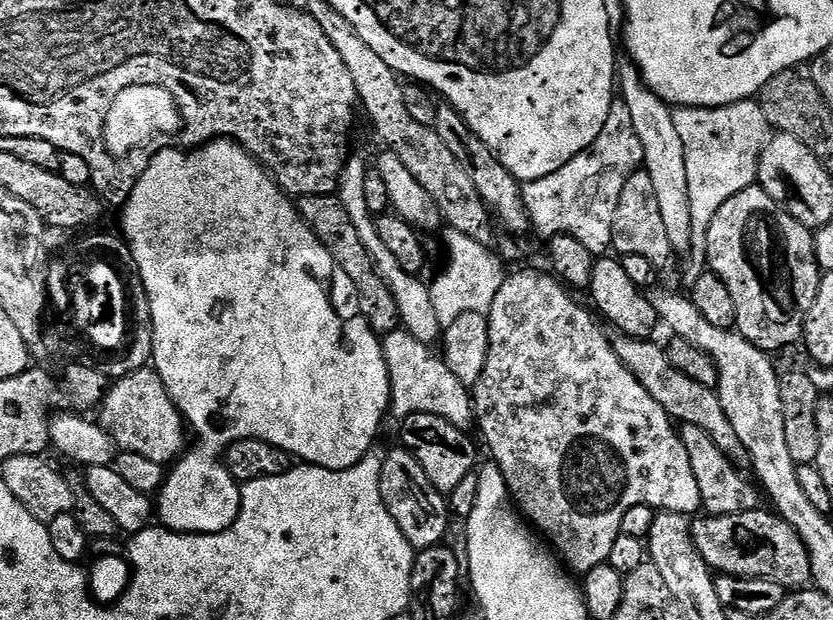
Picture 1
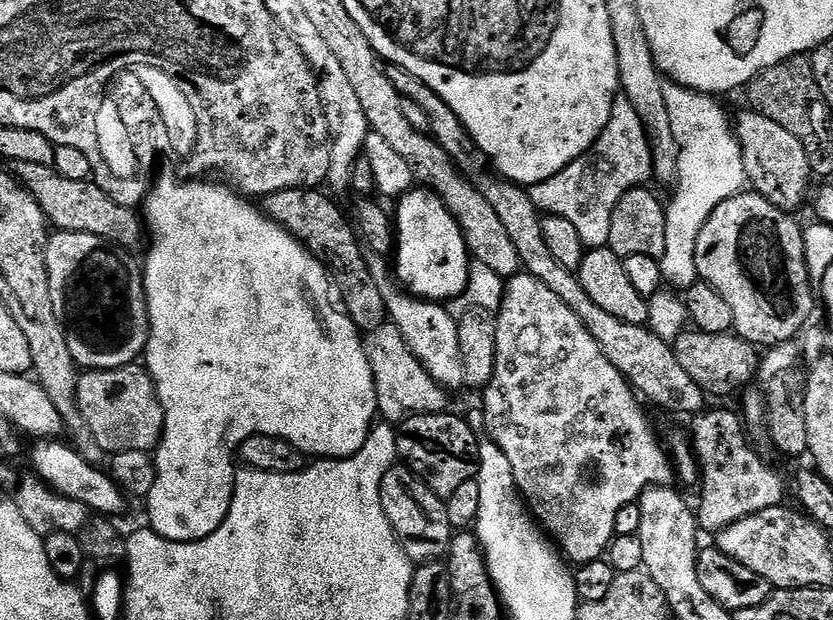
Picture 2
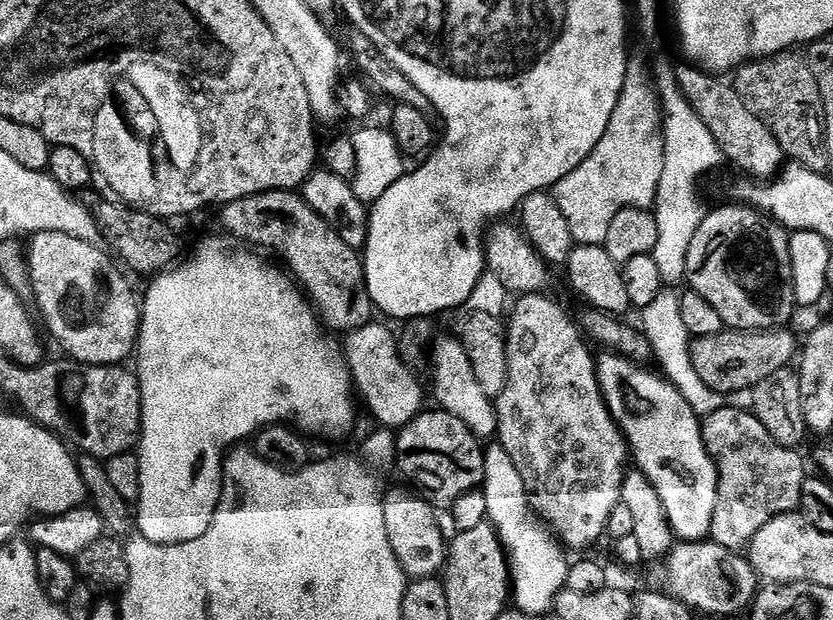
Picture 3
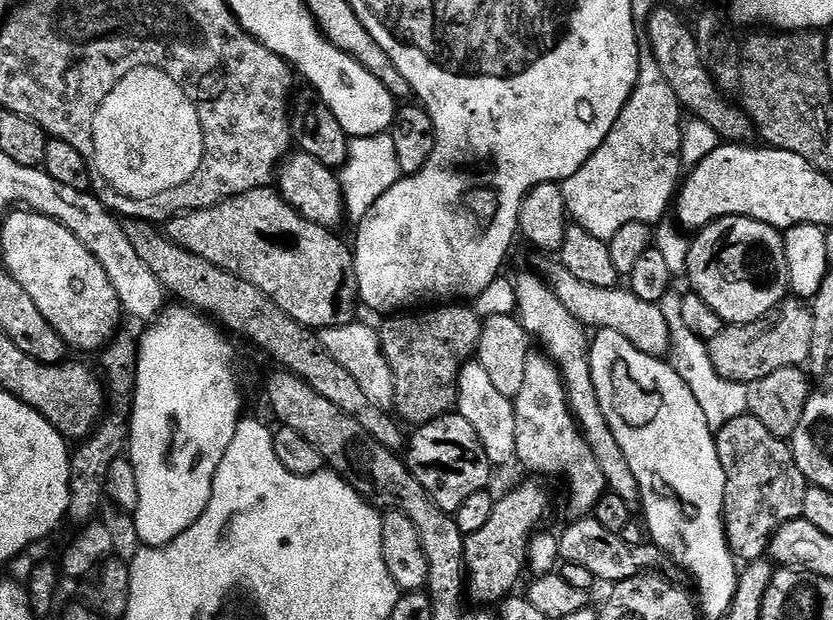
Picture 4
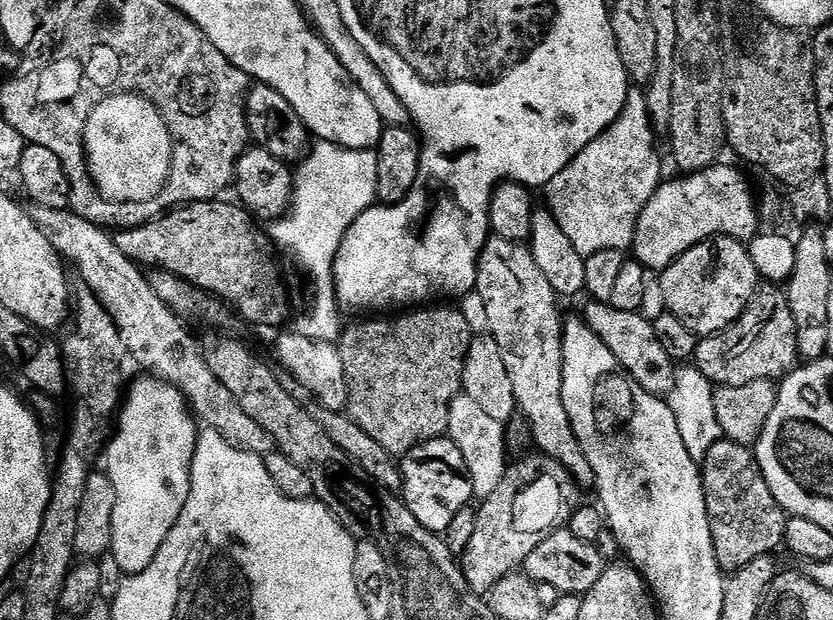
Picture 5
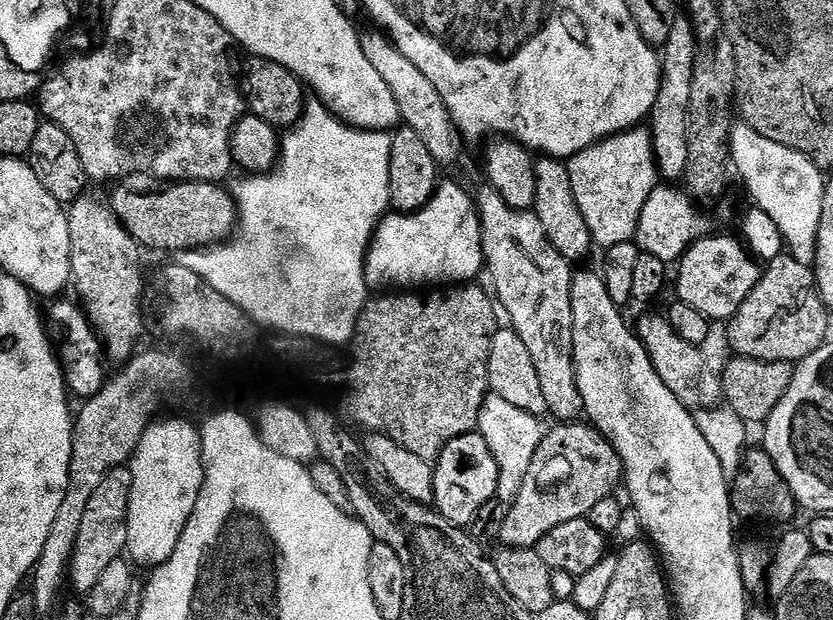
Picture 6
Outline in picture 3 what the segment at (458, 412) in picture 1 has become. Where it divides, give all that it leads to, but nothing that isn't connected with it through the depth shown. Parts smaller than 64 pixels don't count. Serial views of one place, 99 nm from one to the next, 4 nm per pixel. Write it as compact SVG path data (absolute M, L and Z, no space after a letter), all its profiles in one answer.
M373 322L347 333L342 340L342 351L344 359L348 361L348 371L352 374L355 391L359 399L360 396L364 399L373 418L380 423L377 425L388 430L399 430L425 411L424 388L407 368L409 365L402 355L397 333L392 333L387 328L389 325L384 324Z

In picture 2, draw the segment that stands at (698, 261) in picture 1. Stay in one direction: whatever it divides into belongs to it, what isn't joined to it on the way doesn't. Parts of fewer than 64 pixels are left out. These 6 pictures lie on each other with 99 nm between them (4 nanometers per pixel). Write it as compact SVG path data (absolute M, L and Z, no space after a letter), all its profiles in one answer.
M664 82L662 86L662 99L666 102L666 111L670 114L670 130L676 139L676 179L674 187L676 193L672 201L667 201L664 221L666 222L666 250L660 259L660 269L664 275L664 284L672 290L683 290L697 283L696 274L696 247L698 246L698 234L702 226L714 214L714 210L722 202L726 202L731 196L737 196L745 187L746 181L743 175L732 169L734 164L734 130L728 123L722 109L715 104L713 97L707 92L695 92L689 88L683 88L681 84Z

